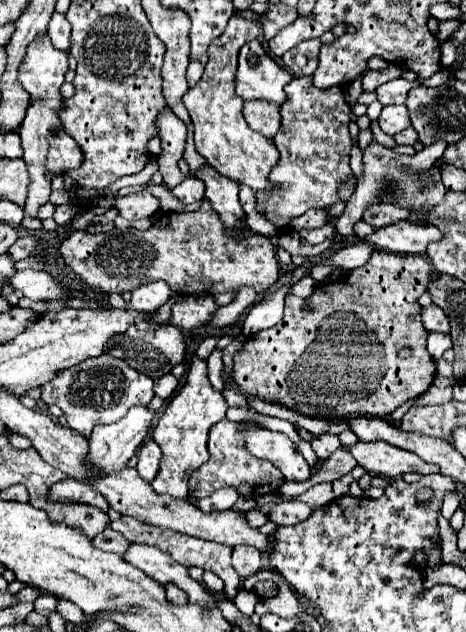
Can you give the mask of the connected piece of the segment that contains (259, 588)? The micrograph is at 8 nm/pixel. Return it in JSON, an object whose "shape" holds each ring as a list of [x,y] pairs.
{"shape":[[[258,582],[254,586],[254,592],[260,596],[260,598],[274,598],[278,594],[278,588],[274,582]]]}

